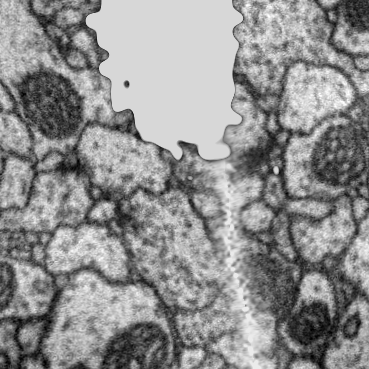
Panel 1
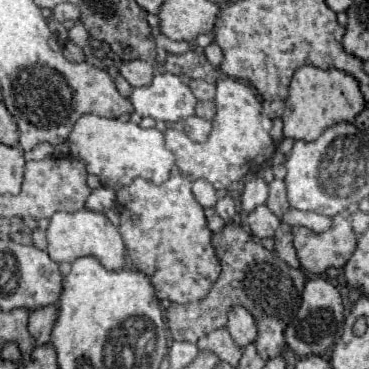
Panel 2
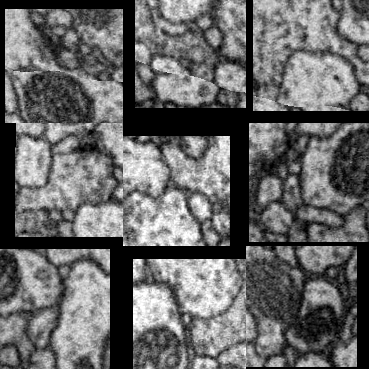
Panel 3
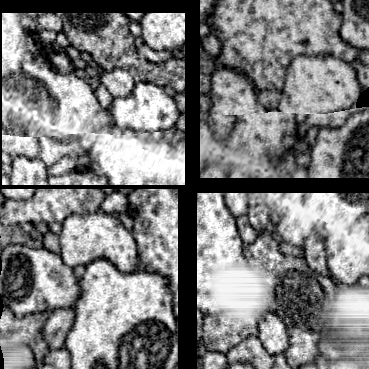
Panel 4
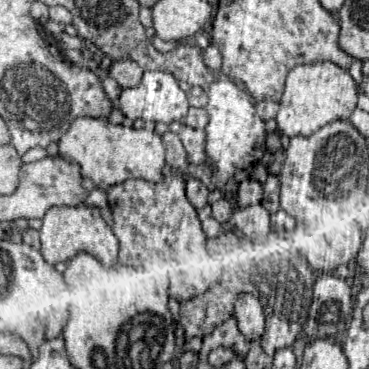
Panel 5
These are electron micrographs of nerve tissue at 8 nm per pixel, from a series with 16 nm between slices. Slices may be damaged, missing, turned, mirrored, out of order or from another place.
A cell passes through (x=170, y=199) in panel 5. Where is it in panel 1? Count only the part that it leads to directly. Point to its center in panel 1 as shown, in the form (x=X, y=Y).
(x=176, y=255)

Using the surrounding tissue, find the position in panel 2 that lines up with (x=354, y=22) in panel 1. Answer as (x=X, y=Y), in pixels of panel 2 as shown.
(x=365, y=26)

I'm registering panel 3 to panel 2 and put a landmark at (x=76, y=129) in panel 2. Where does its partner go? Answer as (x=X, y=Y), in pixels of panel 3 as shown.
(x=102, y=123)

